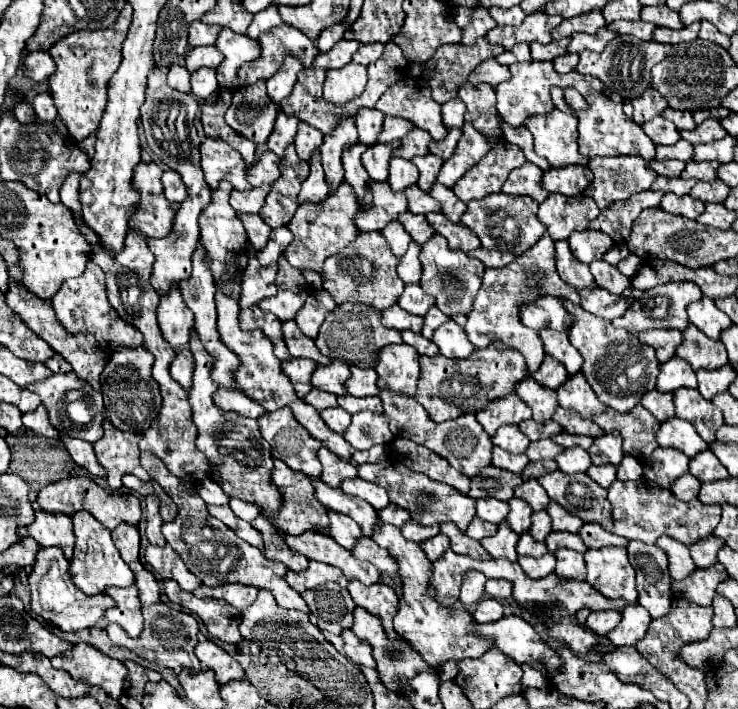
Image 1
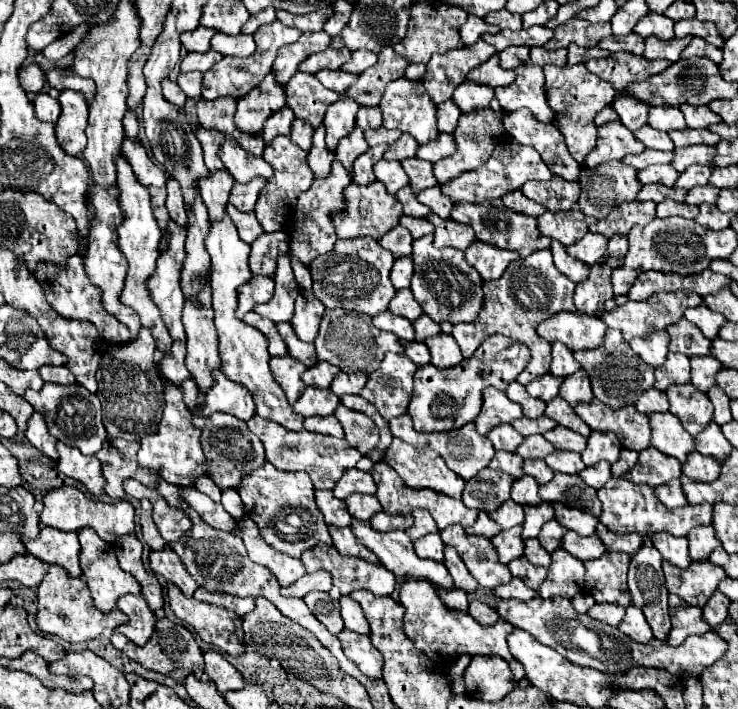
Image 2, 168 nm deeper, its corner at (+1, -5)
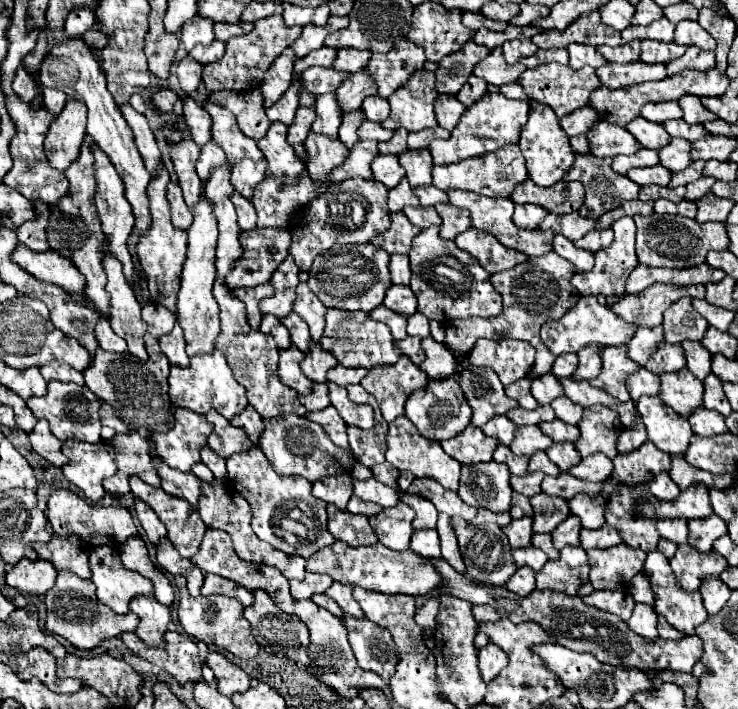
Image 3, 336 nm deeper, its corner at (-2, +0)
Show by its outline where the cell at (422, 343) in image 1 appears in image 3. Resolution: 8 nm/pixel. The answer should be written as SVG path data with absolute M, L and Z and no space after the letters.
M405 338L405 340L399 340L397 342L397 348L409 356L415 364L421 364L423 362L423 348L421 348L421 340L419 338Z

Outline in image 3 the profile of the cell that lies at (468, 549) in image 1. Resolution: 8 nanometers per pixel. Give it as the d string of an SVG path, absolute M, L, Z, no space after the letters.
M455 516L451 520L453 530L457 534L459 540L459 548L461 548L461 556L463 562L467 566L467 576L471 576L477 582L483 584L491 584L491 586L505 586L507 580L515 574L515 564L511 558L511 548L507 542L507 536L501 532L501 528L497 524L483 524L483 526L473 526L469 522L465 522L463 518Z

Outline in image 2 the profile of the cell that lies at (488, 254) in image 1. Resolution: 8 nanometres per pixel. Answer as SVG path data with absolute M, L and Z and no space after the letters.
M474 241L466 251L466 261L480 273L484 281L498 279L506 267L518 259L516 251L506 251L506 249L496 249L494 245Z

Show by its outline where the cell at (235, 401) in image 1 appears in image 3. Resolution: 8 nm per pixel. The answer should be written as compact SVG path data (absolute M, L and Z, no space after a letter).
M213 350L211 354L197 354L191 358L189 368L171 366L169 374L169 396L175 406L189 408L197 414L205 414L211 408L215 408L219 414L223 414L227 420L231 420L235 414L243 412L247 406L245 388L233 378L231 368L227 366L225 358Z

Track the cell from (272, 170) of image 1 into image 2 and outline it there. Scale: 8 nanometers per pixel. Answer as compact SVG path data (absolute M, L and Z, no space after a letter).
M224 137L218 157L222 159L224 167L234 175L234 179L240 183L246 183L258 175L266 179L272 177L272 167L262 157L256 157L246 149L242 149L238 141L234 141L232 137Z

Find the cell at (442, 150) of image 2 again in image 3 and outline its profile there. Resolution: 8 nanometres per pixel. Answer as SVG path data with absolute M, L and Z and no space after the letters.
M433 128L433 130L419 130L419 132L411 132L409 134L409 148L411 150L419 150L419 148L429 148L429 144L437 138L447 140L449 132L443 128Z

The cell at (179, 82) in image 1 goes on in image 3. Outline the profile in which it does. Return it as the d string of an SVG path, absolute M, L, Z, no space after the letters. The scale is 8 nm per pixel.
M161 88L161 90L155 92L155 96L153 96L153 106L155 106L157 110L161 110L161 112L171 112L173 106L175 106L175 102L177 102L177 98L179 98L179 94L177 94L175 90L171 90L171 88Z

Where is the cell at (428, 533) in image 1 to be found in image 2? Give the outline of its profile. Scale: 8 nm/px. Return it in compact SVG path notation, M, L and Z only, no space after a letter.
M414 509L412 517L414 517L414 525L406 531L412 541L416 541L418 537L424 537L428 533L438 533L436 521L432 521L432 515L428 513L428 509Z

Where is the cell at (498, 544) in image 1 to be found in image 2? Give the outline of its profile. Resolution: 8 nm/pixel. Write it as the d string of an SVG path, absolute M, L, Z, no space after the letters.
M516 525L516 527L506 529L506 531L498 533L496 537L492 537L492 543L496 545L500 561L508 563L524 553L524 539L520 533L522 533L522 527Z

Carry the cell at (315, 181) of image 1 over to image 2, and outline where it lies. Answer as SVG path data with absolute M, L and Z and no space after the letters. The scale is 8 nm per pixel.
M320 125L314 129L312 149L308 151L308 163L310 169L314 171L314 177L328 177L328 169L334 159L336 159L334 151L330 151L324 141L324 125Z

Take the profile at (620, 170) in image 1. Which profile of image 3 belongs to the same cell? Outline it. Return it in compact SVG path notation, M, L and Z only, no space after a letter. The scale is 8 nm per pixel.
M577 154L575 164L573 164L571 172L565 176L565 180L579 180L585 186L585 202L579 208L579 214L585 218L595 218L595 220L601 214L605 214L607 210L617 208L621 202L633 200L639 194L639 184L635 184L627 176L619 176L617 172L613 172L609 158L595 158L595 156L579 156Z

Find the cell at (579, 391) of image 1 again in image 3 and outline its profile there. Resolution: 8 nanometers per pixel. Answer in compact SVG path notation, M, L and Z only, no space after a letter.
M591 344L577 352L579 356L579 368L575 372L575 380L593 380L601 370L601 358L599 358L599 346Z

